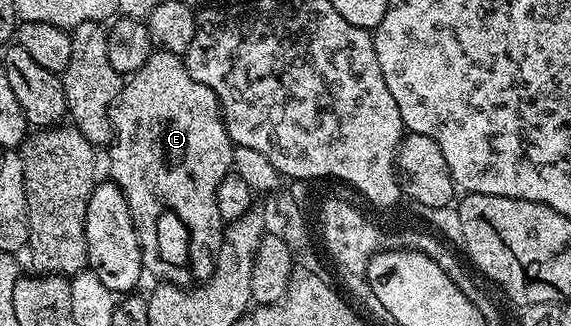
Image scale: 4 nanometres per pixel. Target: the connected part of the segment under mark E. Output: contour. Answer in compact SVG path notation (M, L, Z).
M159 49L151 52L148 63L144 63L144 67L140 67L125 78L123 87L118 93L118 99L114 103L112 120L114 122L114 139L108 149L110 152L108 177L120 187L120 191L130 208L132 223L136 227L136 235L142 252L143 270L149 276L151 273L152 276L158 277L154 279L162 283L183 287L201 285L203 281L214 274L214 267L218 263L218 252L224 236L224 214L218 209L218 188L225 177L231 176L234 168L234 145L230 140L226 125L222 121L222 108L212 91L212 87L204 87L204 83L196 83L196 79L192 79L192 75L188 75L188 67L183 54L169 53Z

